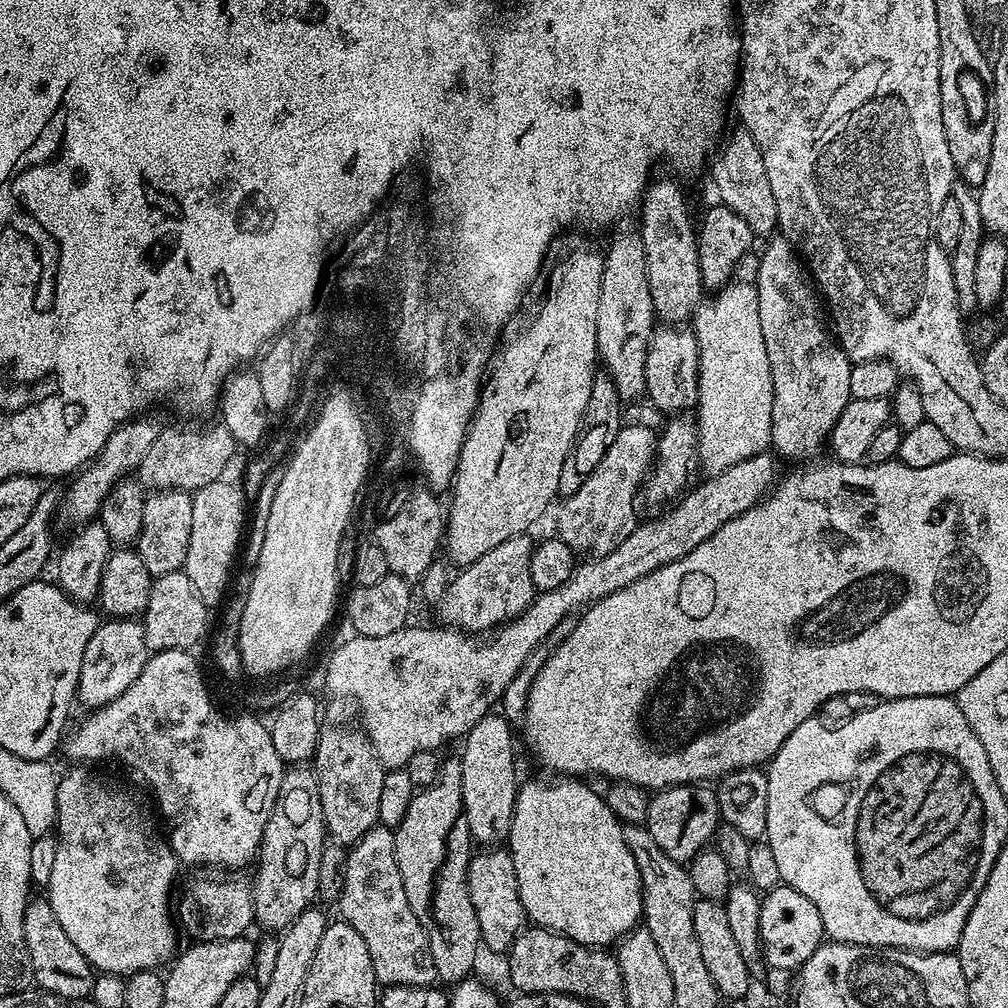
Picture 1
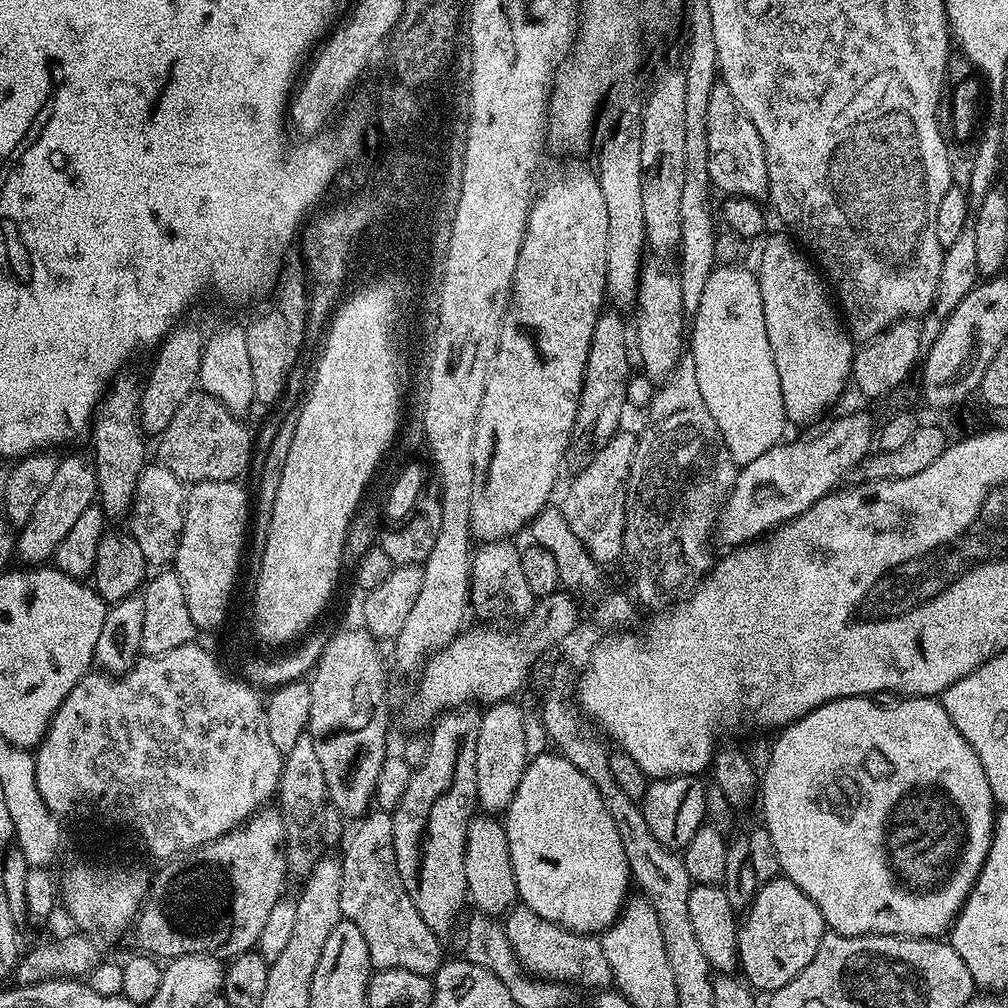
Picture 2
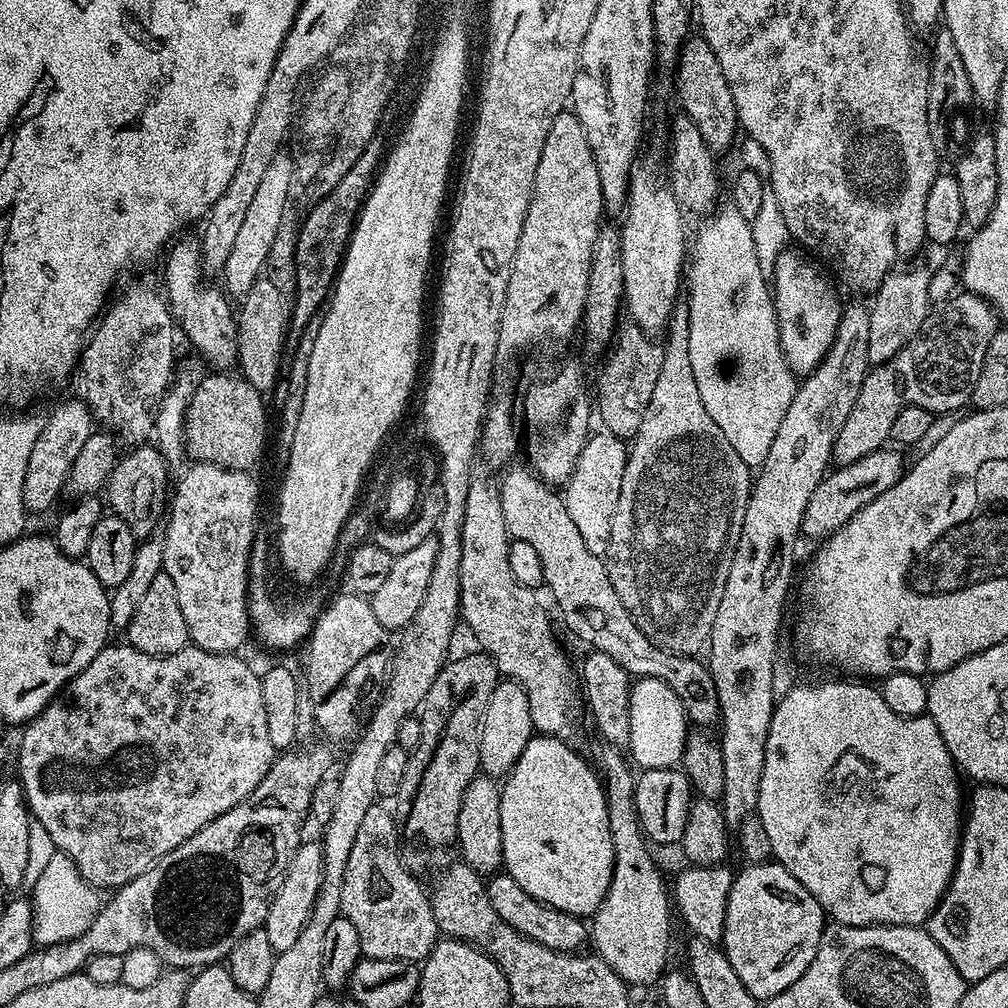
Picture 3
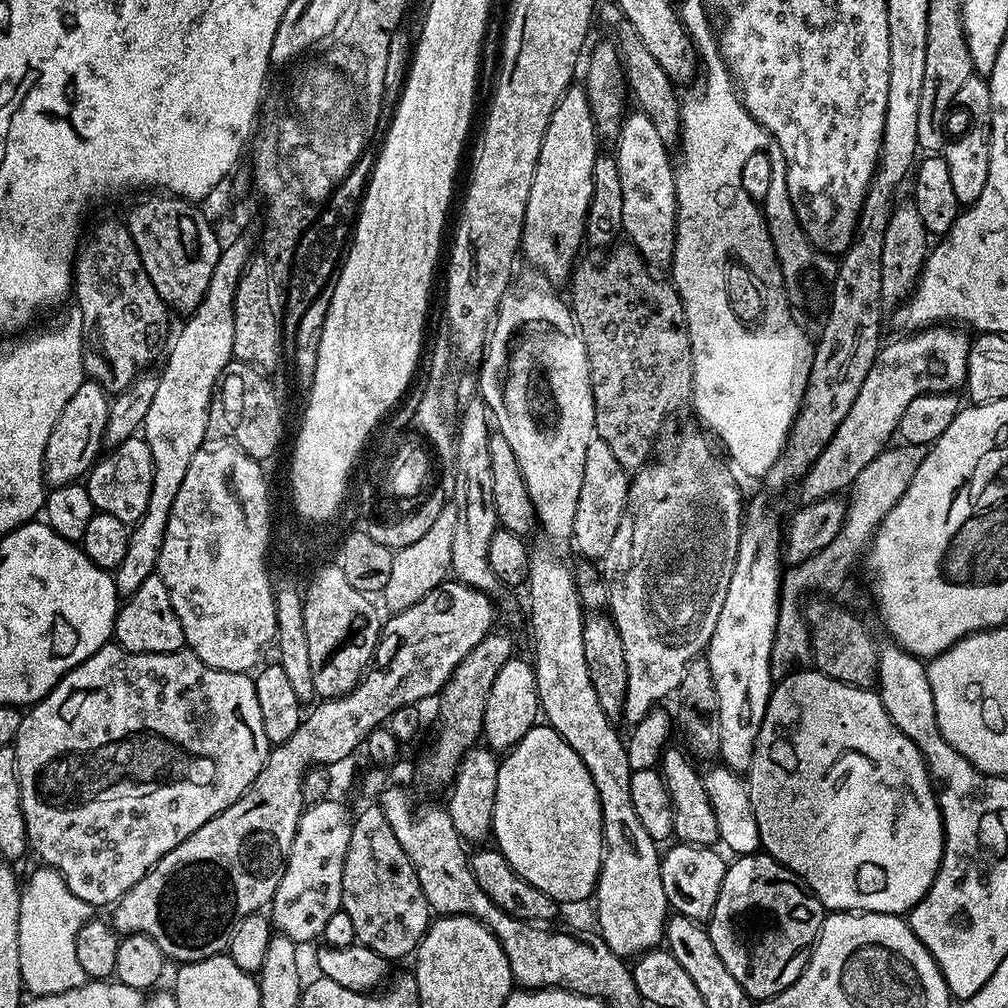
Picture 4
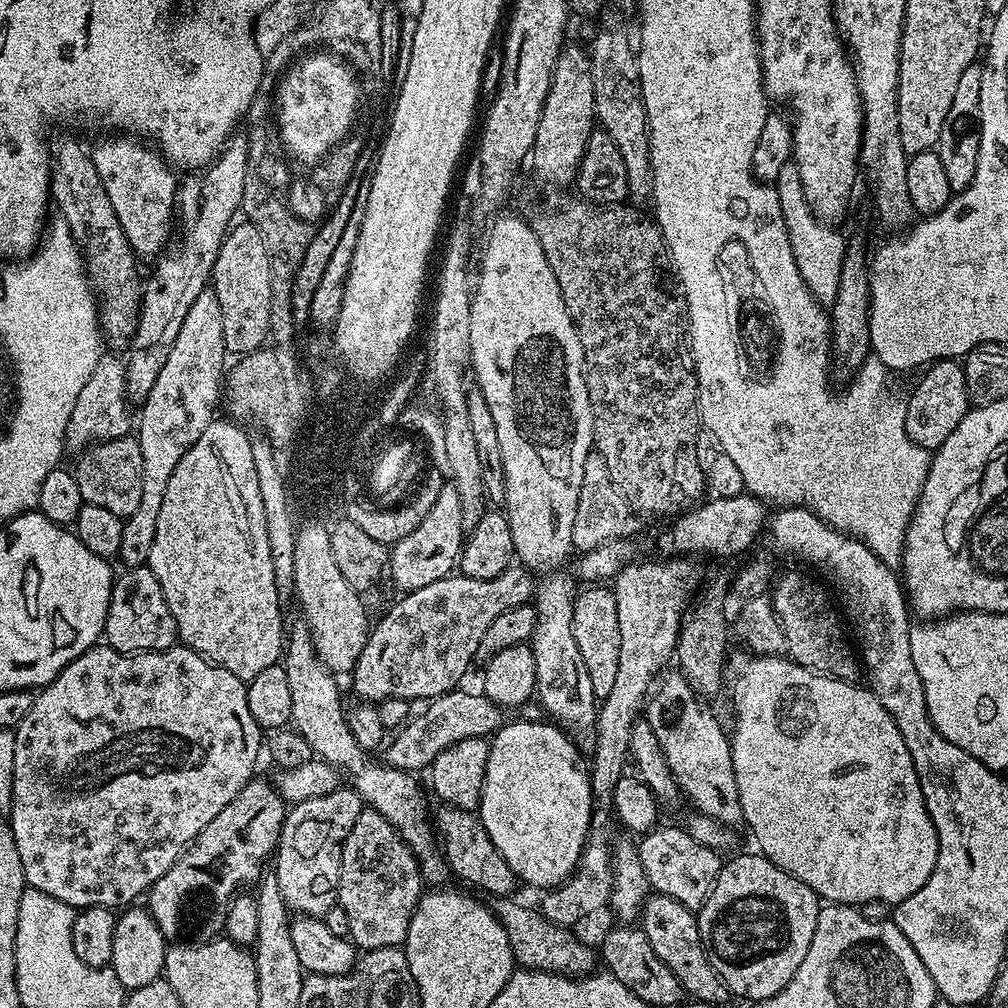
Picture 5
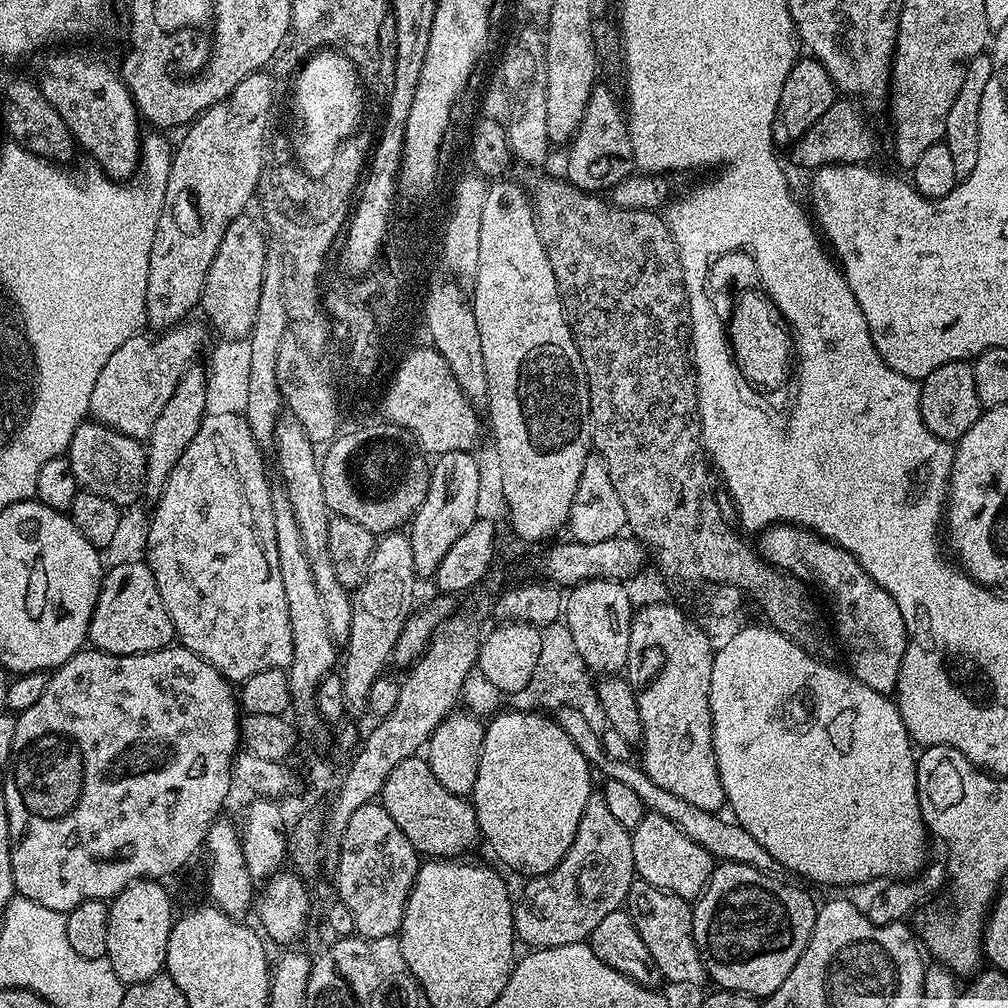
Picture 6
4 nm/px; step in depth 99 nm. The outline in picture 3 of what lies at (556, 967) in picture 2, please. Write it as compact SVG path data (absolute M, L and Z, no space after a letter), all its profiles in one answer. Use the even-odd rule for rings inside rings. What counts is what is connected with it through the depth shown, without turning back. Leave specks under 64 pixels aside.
M493 875L487 881L486 887L494 910L498 910L498 914L502 914L502 922L514 926L514 930L521 932L526 938L530 938L542 946L550 946L550 950L559 952L580 952L583 944L589 943L590 928L581 917L559 912L554 910L554 906L546 906L542 902L530 898L530 894L526 894L526 890L522 890L522 886L518 886L518 882L514 882L512 876Z

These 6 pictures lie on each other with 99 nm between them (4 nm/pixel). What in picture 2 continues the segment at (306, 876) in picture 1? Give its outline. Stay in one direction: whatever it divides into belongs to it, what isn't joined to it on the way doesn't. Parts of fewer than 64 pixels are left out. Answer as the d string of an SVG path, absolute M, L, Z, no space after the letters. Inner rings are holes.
M304 732L293 749L285 753L280 769L280 780L276 795L280 800L278 810L284 819L285 856L291 873L308 875L316 865L322 852L320 840L320 816L327 803L325 774L315 753L313 736Z

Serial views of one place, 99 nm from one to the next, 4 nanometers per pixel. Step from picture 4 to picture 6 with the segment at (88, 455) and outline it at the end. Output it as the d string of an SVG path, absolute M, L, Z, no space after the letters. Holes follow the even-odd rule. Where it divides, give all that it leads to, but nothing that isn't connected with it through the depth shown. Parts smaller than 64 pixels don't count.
M192 323L178 324L159 334L148 334L152 336L137 334L122 342L122 346L106 358L106 366L102 366L98 382L94 382L94 394L90 394L88 407L91 419L135 440L147 441L154 422L158 422L158 416L166 402L170 402L178 382L197 363L196 355L204 344L205 325Z

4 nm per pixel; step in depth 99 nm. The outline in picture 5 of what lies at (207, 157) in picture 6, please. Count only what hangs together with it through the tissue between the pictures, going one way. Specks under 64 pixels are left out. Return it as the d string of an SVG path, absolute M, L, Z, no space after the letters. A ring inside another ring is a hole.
M244 138L236 139L229 139L224 151L207 168L185 175L188 177L185 180L183 177L179 185L178 235L155 261L152 277L149 280L147 277L142 284L140 321L130 338L132 349L126 355L124 367L129 401L143 402L150 390L154 390L154 382L158 382L166 358L170 358L170 350L178 339L178 330L182 330L190 306L194 306L198 294L209 287L218 250L233 223L232 215L241 211L248 169L248 142Z

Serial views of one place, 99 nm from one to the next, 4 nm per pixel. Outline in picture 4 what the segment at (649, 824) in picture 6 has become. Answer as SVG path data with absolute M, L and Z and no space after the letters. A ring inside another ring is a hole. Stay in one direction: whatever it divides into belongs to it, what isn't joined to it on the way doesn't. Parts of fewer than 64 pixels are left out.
M676 842L668 847L663 849L660 857L660 873L669 909L691 920L706 922L712 916L714 902L718 902L718 890L722 890L722 878L728 869L726 860L712 846L703 848L697 844Z

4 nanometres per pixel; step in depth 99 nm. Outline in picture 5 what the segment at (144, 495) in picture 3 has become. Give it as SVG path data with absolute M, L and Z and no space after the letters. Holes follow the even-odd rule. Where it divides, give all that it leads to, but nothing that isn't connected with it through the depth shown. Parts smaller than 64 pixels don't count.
M126 435L116 440L101 440L85 448L77 460L80 461L74 465L74 471L85 504L103 506L122 518L134 514L138 501L142 499L142 450L139 439Z

